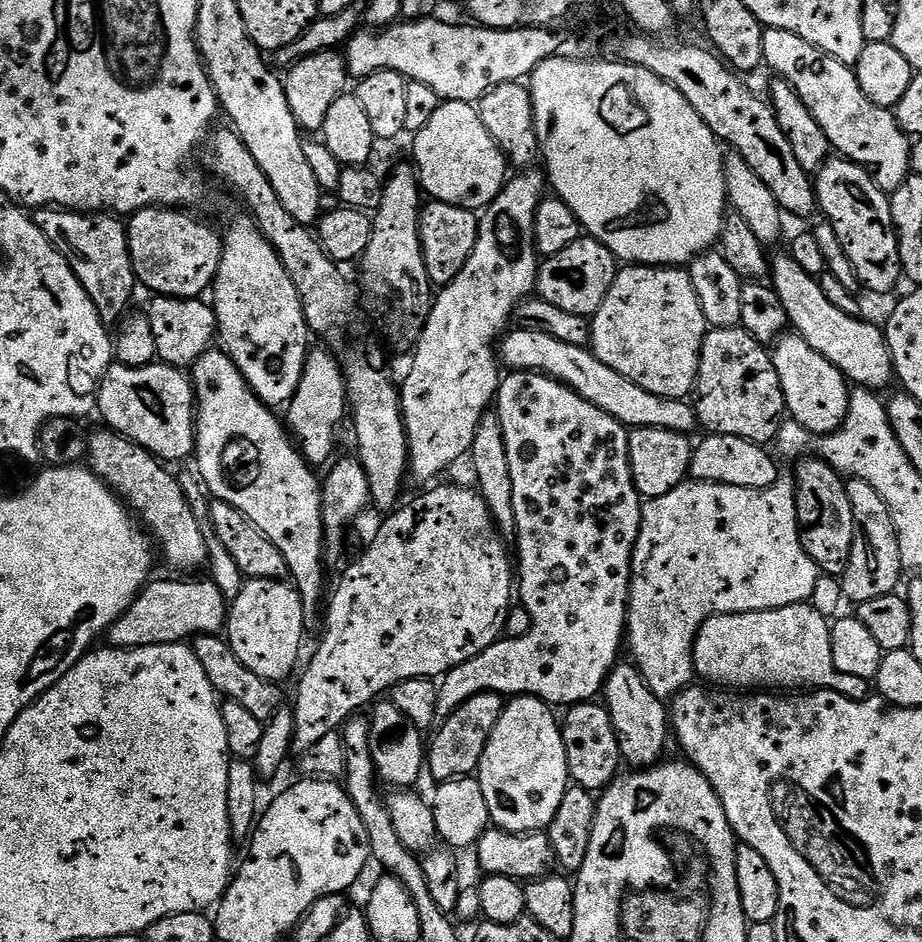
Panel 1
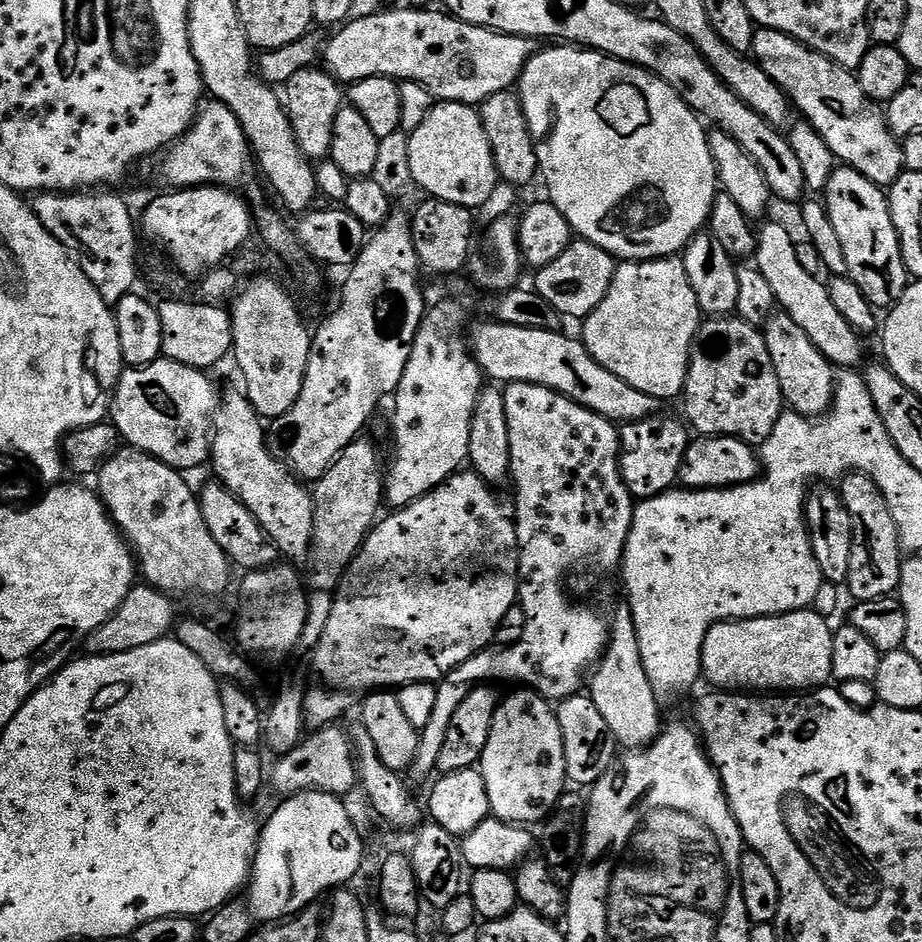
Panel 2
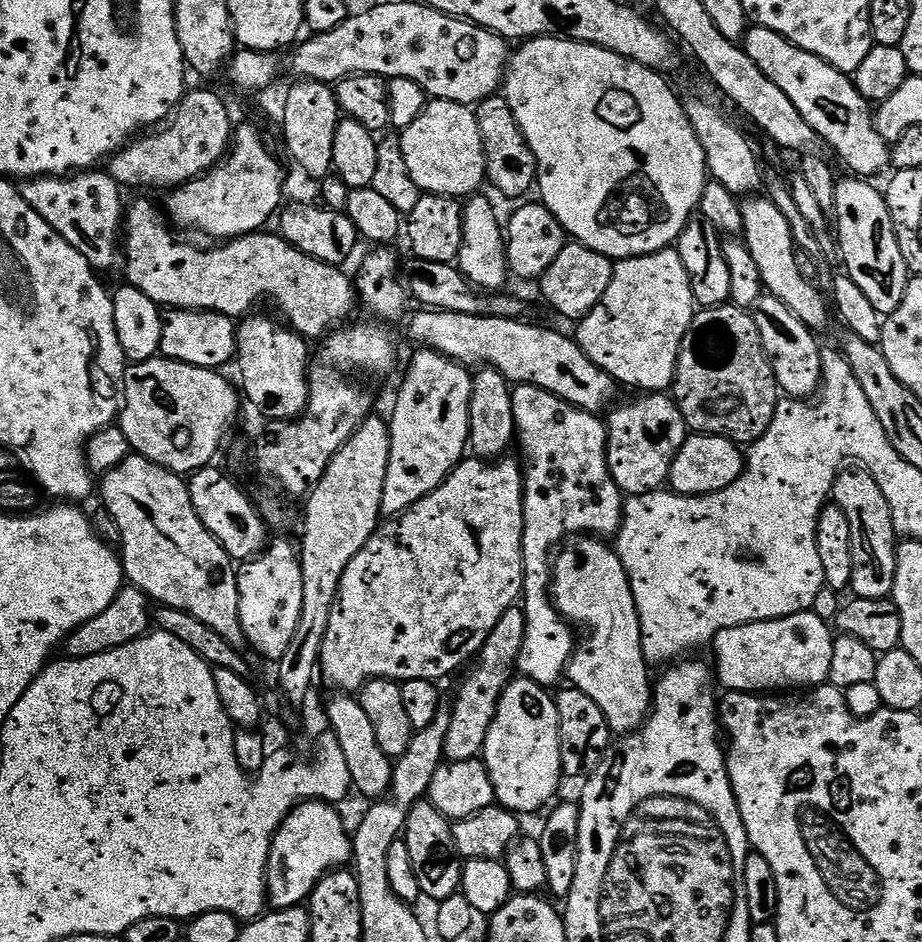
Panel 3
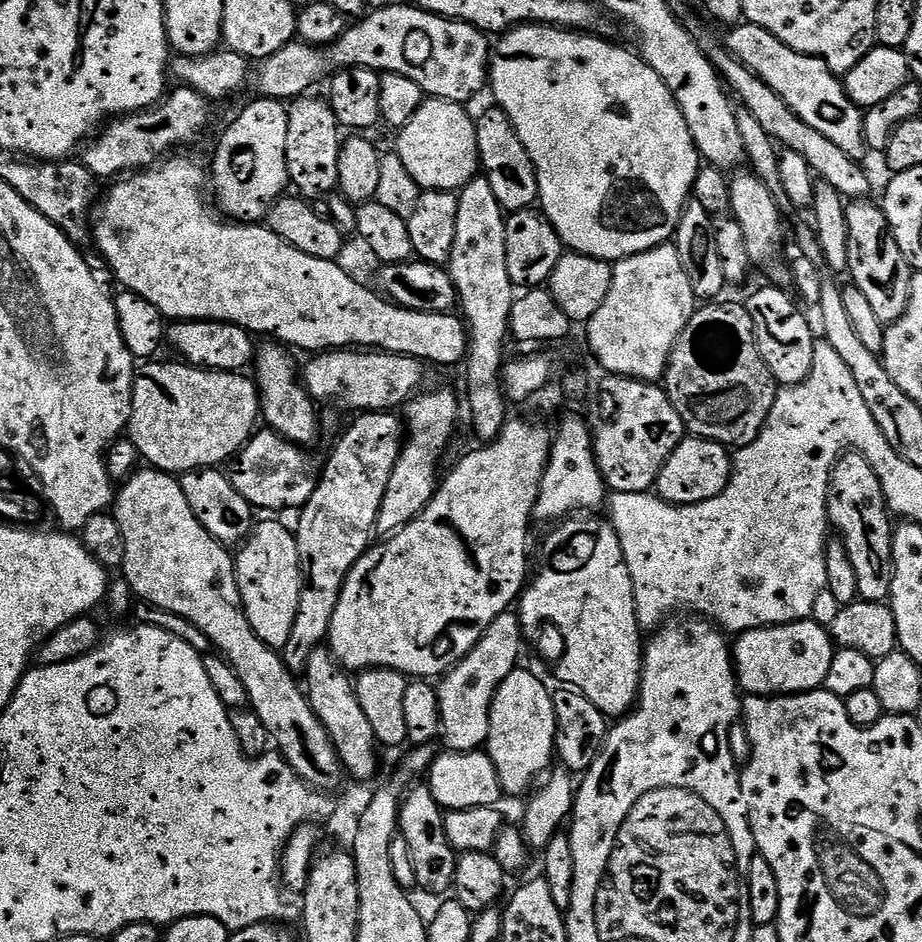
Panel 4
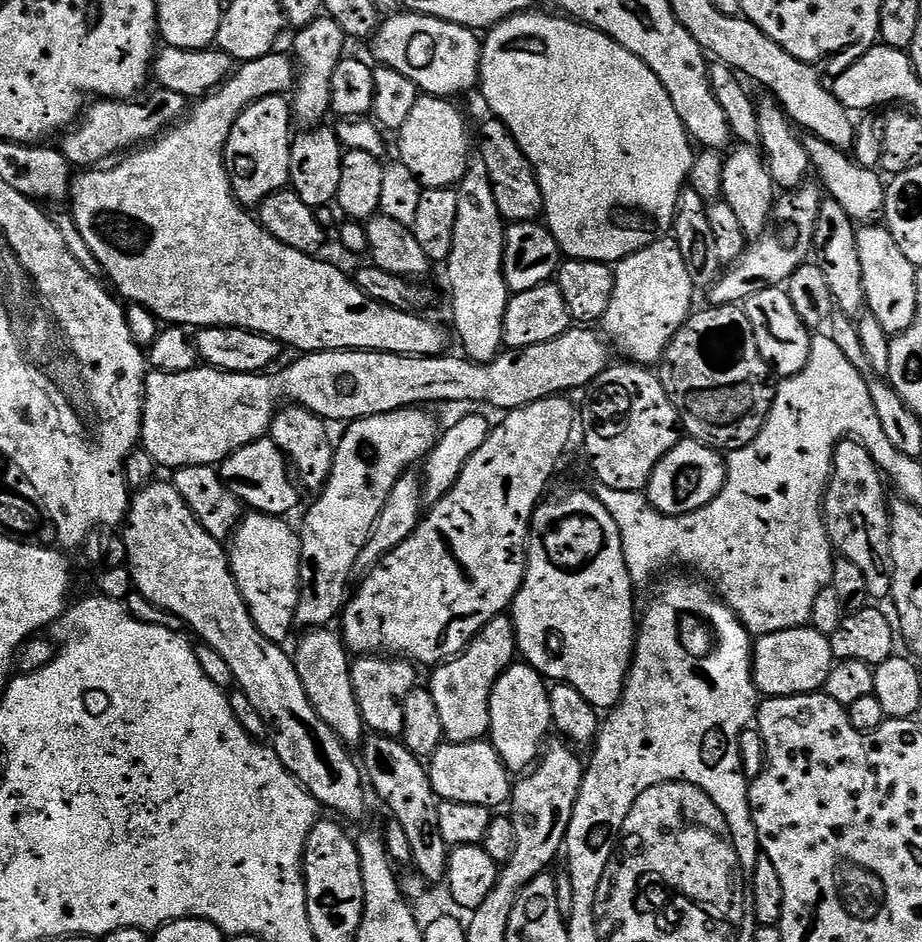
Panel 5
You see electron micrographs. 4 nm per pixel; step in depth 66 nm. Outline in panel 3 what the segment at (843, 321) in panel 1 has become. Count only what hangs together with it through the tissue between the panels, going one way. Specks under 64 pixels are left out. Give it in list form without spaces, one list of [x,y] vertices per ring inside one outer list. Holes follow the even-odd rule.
[[[748,198],[743,201],[742,204],[742,218],[744,219],[744,230],[742,233],[742,239],[745,244],[747,244],[748,249],[750,250],[750,254],[754,254],[754,262],[758,262],[758,274],[762,274],[762,282],[765,286],[767,295],[773,296],[774,298],[778,298],[782,301],[786,306],[790,306],[790,310],[792,311],[795,316],[798,318],[802,318],[802,322],[805,326],[813,330],[821,330],[820,328],[824,328],[828,324],[828,306],[830,310],[830,304],[827,300],[824,301],[824,296],[822,293],[819,292],[821,289],[817,287],[813,281],[807,280],[806,278],[802,278],[802,270],[798,270],[798,262],[796,261],[796,254],[797,254],[797,246],[796,240],[790,234],[790,222],[786,222],[786,214],[782,214],[782,210],[778,210],[778,206],[772,200],[767,198],[761,198],[761,200],[756,200],[760,198]]]

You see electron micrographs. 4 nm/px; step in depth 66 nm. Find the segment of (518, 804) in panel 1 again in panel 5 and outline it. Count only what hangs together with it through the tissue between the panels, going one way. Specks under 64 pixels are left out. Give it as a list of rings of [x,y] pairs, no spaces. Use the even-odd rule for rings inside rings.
[[[517,662],[510,665],[500,675],[490,694],[490,742],[494,746],[494,750],[498,750],[500,760],[507,766],[509,773],[527,773],[542,755],[542,749],[549,739],[548,732],[553,731],[548,689],[549,685],[546,683],[545,677],[535,672],[526,662]]]

